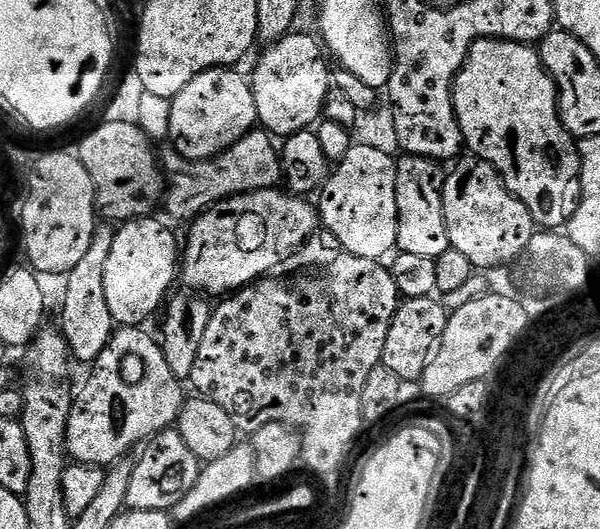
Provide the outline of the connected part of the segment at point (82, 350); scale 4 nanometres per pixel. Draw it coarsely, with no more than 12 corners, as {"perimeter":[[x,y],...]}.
{"perimeter":[[112,225],[64,279],[60,325],[76,361],[92,364],[115,333],[103,268]]}

